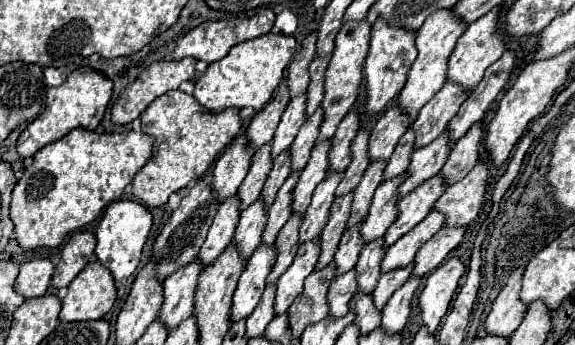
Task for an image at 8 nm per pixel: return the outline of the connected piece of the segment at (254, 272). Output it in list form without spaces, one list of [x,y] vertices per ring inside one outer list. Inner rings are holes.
[[[273,243],[271,245],[259,245],[255,253],[249,257],[247,269],[243,271],[235,297],[233,297],[233,307],[231,307],[231,319],[239,321],[247,315],[253,313],[255,305],[259,303],[267,275],[271,273],[271,267],[275,265],[275,255],[273,253]]]

